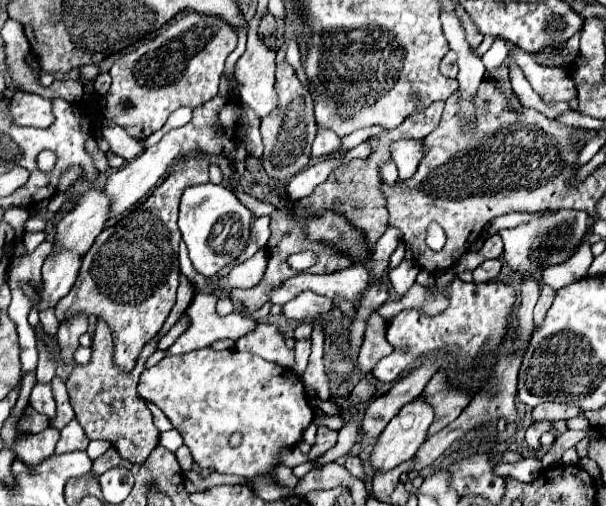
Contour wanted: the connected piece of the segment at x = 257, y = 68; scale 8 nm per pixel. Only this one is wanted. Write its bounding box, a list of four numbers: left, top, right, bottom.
[235,17,277,117]

